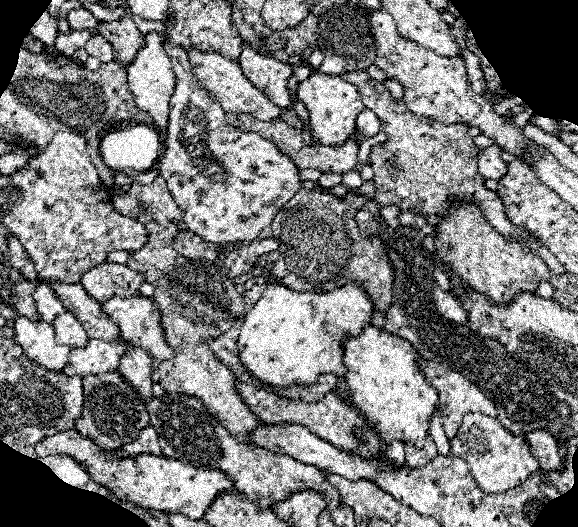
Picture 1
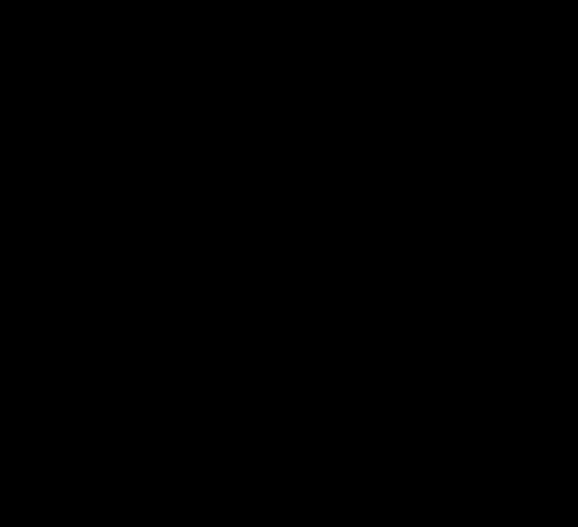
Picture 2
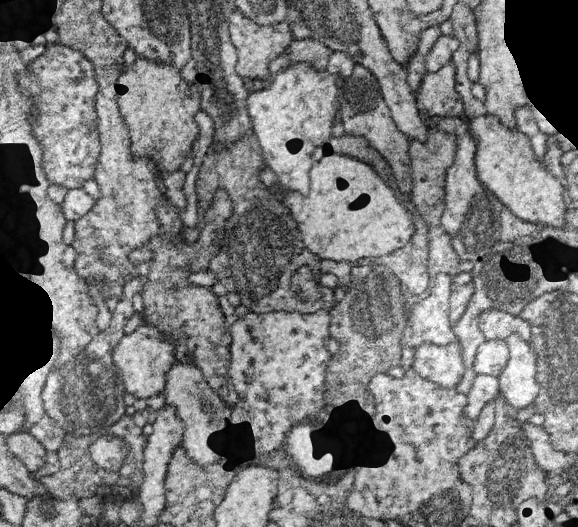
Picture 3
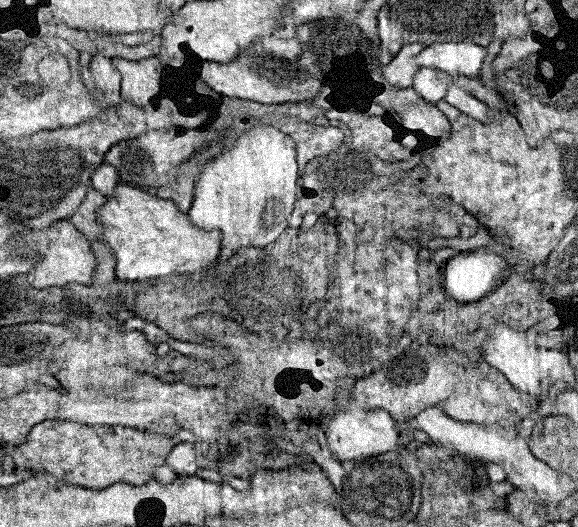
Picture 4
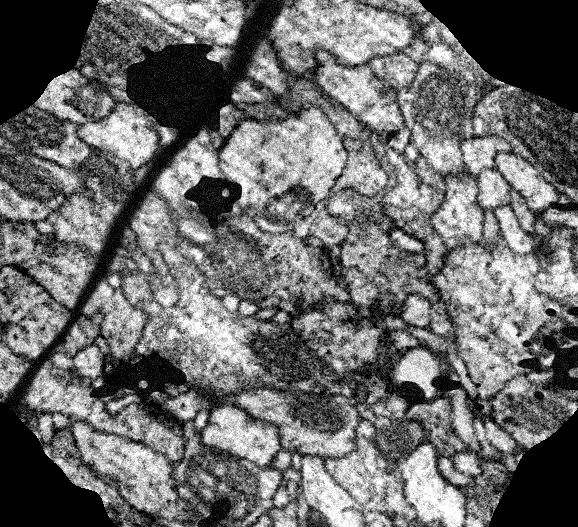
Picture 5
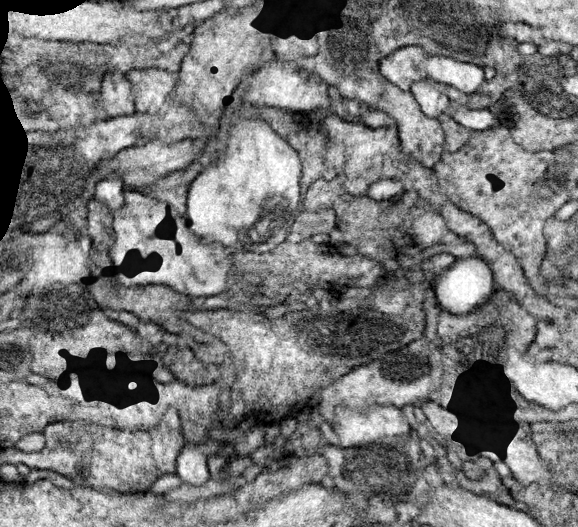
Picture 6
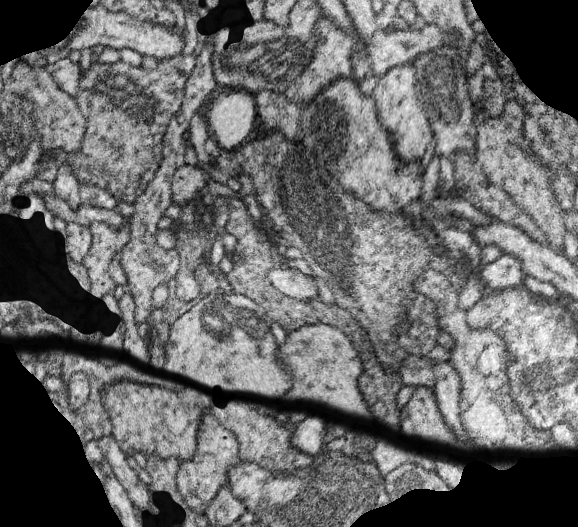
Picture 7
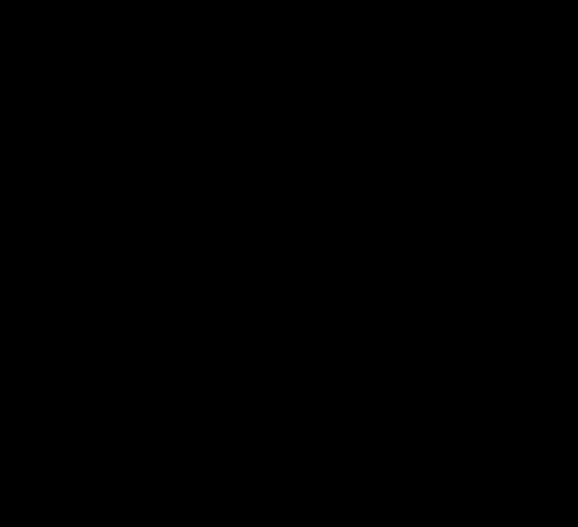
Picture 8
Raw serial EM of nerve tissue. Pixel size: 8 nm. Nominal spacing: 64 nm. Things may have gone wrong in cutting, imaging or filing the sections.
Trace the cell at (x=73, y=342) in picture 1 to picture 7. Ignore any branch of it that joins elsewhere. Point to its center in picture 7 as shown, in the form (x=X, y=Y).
(x=79, y=238)

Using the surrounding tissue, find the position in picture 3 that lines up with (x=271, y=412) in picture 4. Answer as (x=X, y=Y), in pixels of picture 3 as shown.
(x=144, y=280)

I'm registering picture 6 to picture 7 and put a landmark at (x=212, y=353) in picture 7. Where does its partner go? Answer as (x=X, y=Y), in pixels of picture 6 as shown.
(x=247, y=187)

